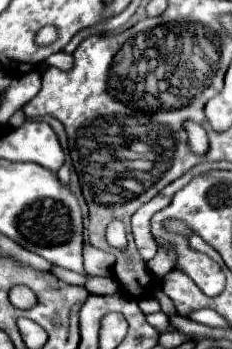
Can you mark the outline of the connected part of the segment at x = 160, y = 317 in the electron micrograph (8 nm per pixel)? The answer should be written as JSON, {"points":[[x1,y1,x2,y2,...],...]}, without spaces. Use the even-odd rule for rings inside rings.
{"points":[[160,311,160,313,152,313,152,315,146,315,146,321,148,321,150,325,158,327,162,333,168,331,168,329,172,329,172,327,170,327,170,321,168,321,168,315,164,315,162,311]]}

